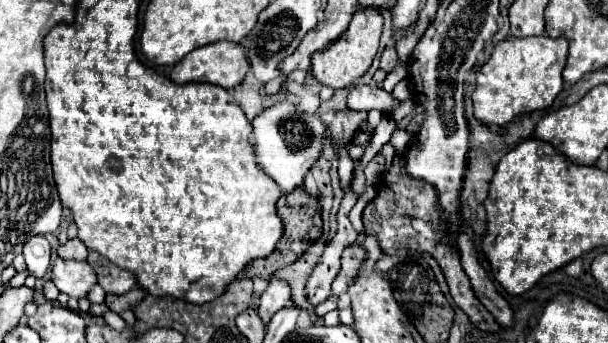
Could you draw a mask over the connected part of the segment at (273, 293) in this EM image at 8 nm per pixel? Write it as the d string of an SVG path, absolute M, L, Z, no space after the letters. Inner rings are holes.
M273 278L267 286L267 290L263 292L261 296L261 304L257 308L259 312L259 318L263 320L263 324L267 324L271 320L271 316L281 310L281 308L287 308L291 306L291 294L289 294L289 284L285 280L279 280L279 278Z

